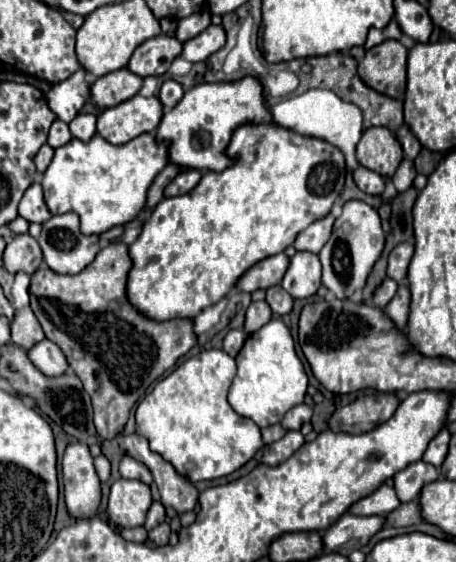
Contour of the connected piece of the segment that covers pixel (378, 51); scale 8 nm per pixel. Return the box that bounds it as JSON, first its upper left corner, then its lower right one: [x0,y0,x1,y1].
[359,39,407,99]

